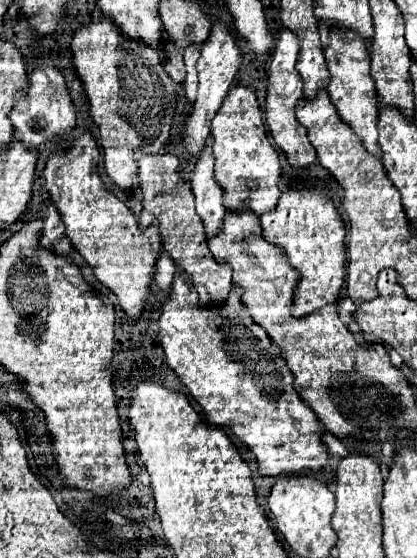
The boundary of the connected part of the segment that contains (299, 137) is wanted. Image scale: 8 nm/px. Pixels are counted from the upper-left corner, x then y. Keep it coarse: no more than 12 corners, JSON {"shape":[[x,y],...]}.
{"shape":[[281,29],[269,61],[265,119],[295,171],[317,159],[295,119],[299,39]]}

